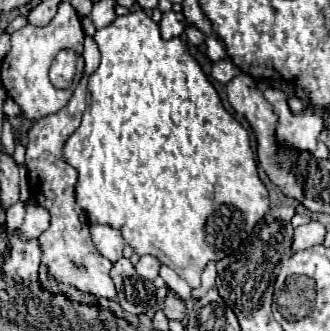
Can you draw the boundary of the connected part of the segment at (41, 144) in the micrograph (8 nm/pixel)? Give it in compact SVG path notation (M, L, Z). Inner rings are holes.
M86 37L84 41L84 75L78 83L78 87L74 89L72 99L68 101L66 107L62 107L58 113L46 115L42 119L38 119L32 129L28 131L28 139L26 139L26 163L28 163L28 179L30 179L30 195L36 203L44 205L50 215L50 227L38 237L40 245L42 245L42 263L48 265L50 273L58 279L58 281L68 281L70 285L86 291L86 293L94 293L96 297L108 297L108 299L116 299L116 291L114 291L114 283L110 279L110 269L112 263L108 259L104 259L96 247L92 247L92 239L90 239L90 227L88 227L88 219L84 215L84 211L80 209L80 205L76 203L76 179L78 179L78 171L66 163L64 159L64 143L66 139L78 129L80 125L80 103L82 103L82 113L86 109L86 83L88 77L96 71L98 63L100 63L100 51L98 45L94 41L94 37Z

